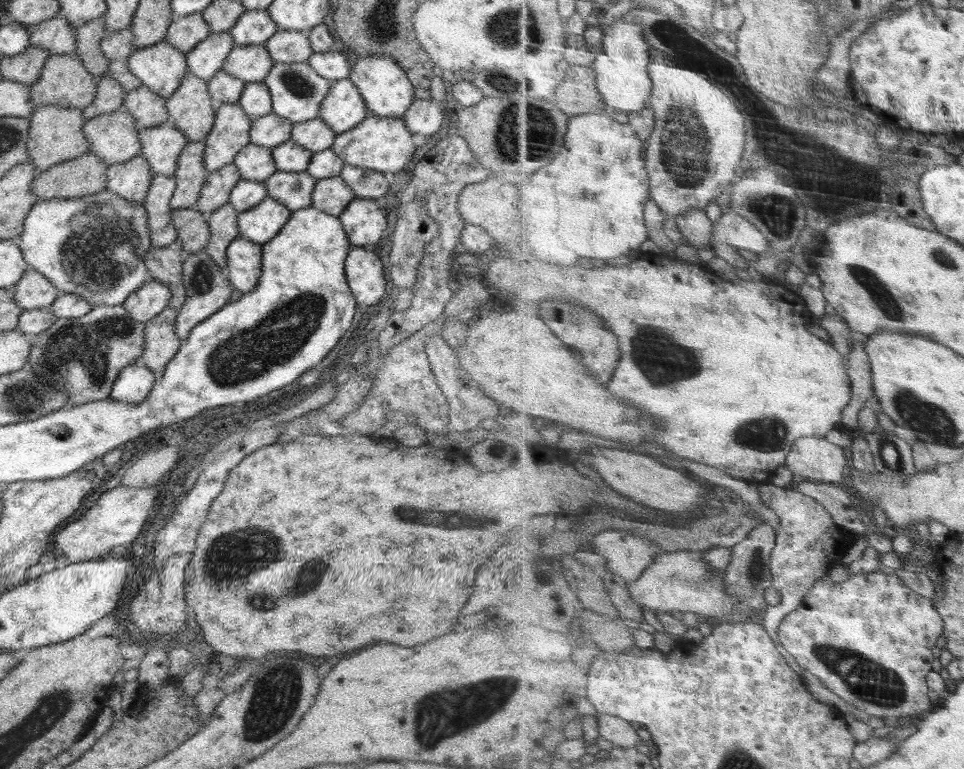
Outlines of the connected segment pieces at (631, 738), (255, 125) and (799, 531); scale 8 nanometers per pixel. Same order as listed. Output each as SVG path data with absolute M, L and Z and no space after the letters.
M598 712L597 716L598 730L604 739L626 748L636 748L644 742L630 721L602 712Z
M273 113L252 118L249 132L251 143L272 149L291 138L293 125L290 120Z
M774 479L770 483L759 485L759 489L761 500L766 501L781 519L777 547L772 555L772 574L774 574L773 586L783 595L781 603L769 606L766 610L762 625L768 630L768 634L776 642L776 648L788 660L788 664L803 677L802 670L794 657L778 640L780 625L788 615L803 606L804 600L816 587L818 580L822 580L830 572L847 546L860 536L848 536L847 532L835 523L834 516L829 510L815 497L780 487Z

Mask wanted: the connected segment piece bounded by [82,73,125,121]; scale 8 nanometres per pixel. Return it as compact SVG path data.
M109 73L96 80L96 90L94 101L82 111L85 121L123 109L125 93L122 92L118 80Z

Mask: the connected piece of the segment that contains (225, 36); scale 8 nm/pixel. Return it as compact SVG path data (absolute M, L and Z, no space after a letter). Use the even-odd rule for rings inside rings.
M229 32L210 33L205 40L185 54L189 72L192 72L196 78L208 82L216 72L221 70L224 59L228 57L233 46Z

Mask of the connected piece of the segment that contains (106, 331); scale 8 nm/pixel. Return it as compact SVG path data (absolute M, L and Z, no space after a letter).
M122 304L92 307L80 318L58 318L44 332L28 334L31 347L26 367L40 376L44 384L62 388L68 396L66 407L108 400L119 372L140 360L144 329L145 323L132 320Z

